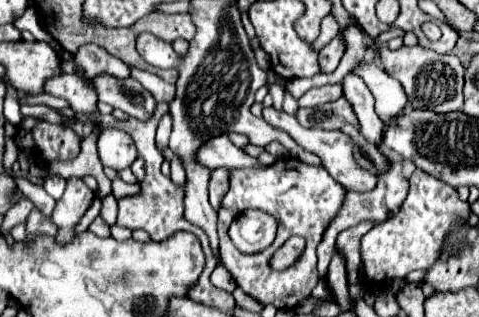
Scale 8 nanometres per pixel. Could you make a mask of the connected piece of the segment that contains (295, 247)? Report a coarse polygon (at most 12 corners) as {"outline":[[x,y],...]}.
{"outline":[[290,237],[271,258],[275,271],[291,266],[303,253],[305,239]]}

